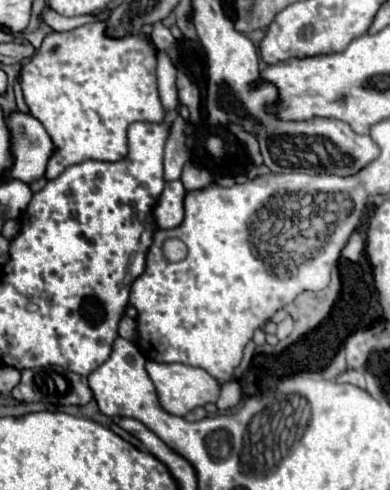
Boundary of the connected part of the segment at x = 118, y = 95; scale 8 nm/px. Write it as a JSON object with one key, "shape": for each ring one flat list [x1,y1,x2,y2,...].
{"shape":[[89,23,67,33,47,35,41,49,25,63,25,89,23,97,31,109,31,115,43,123,53,145,57,147,55,155,47,163,47,179,61,175,61,171,73,163,87,159,101,161,119,161,127,153,127,127,135,121,161,123,165,117,163,105,157,93,155,81,155,57,149,53,155,51,153,43,147,43,143,37,111,39,105,37,105,23]]}

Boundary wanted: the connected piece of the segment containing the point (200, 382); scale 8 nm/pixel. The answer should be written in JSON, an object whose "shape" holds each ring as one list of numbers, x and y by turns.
{"shape":[[147,361,145,369,149,373,149,379,155,385,157,391,157,399,161,409,165,409,171,415,187,415,191,409,195,407,203,407,205,403,215,401,219,395,221,385,203,369,191,367,191,365,183,365,183,363,157,363,157,361]]}

